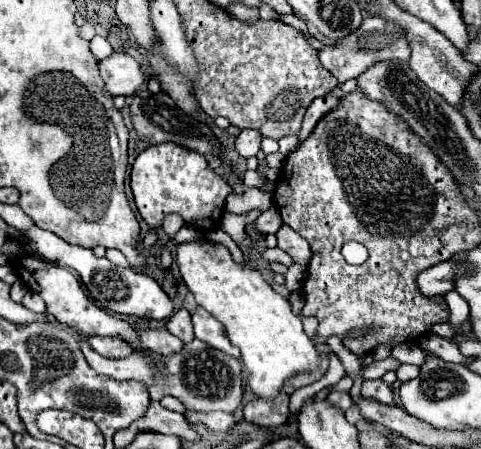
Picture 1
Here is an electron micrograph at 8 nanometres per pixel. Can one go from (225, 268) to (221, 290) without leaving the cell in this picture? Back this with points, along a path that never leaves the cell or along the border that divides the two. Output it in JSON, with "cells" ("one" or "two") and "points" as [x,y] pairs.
{"cells":"one","points":[[231,284]]}

